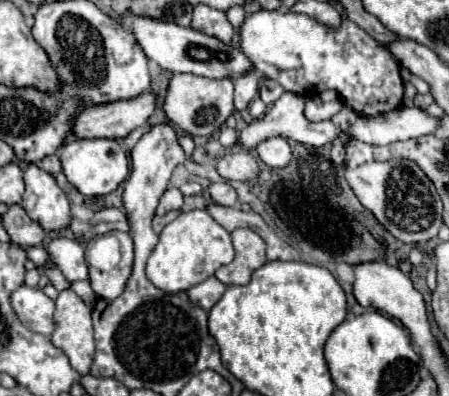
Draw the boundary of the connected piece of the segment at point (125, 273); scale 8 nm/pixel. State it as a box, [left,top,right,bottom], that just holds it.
[90,231,134,299]

